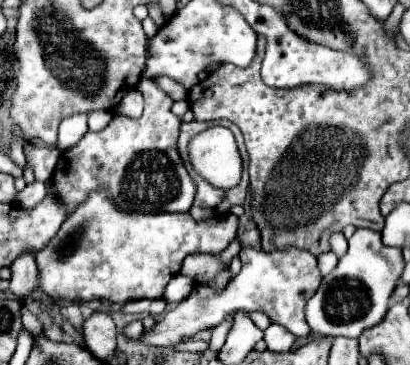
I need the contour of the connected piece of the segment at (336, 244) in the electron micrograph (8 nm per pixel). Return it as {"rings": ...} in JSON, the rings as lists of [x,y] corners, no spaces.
{"rings":[[[333,233],[333,235],[329,237],[329,243],[331,243],[331,249],[335,251],[337,257],[341,257],[341,255],[347,251],[347,239],[345,239],[343,233]]]}

